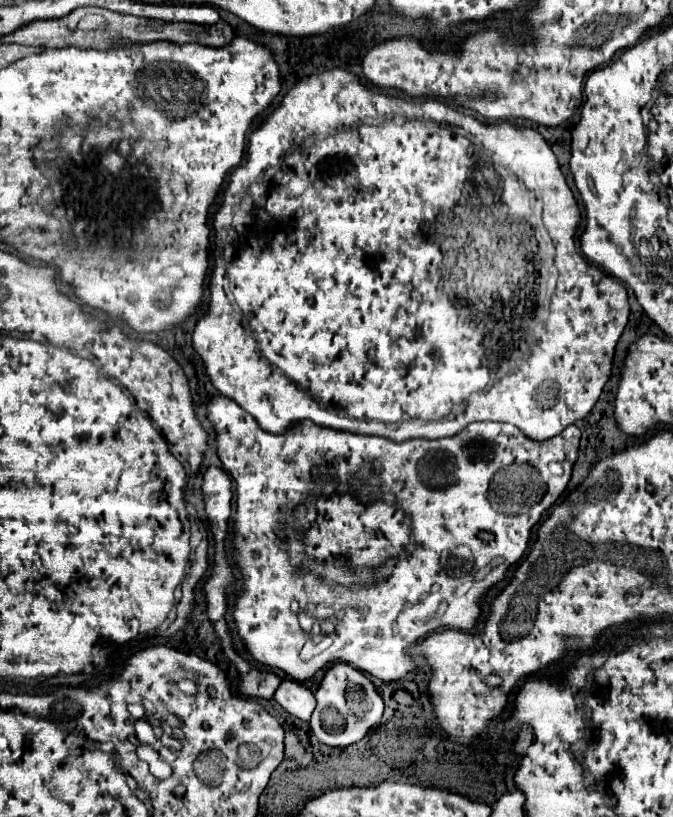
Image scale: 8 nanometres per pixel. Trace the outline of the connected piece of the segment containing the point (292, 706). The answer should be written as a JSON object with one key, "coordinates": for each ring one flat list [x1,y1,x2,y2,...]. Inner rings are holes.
{"coordinates":[[290,678,282,680,282,684,278,686,278,690,274,694,274,700,282,708,286,708,290,714,294,714,302,720,310,720,310,714,316,706,312,690,296,680,290,680]]}

